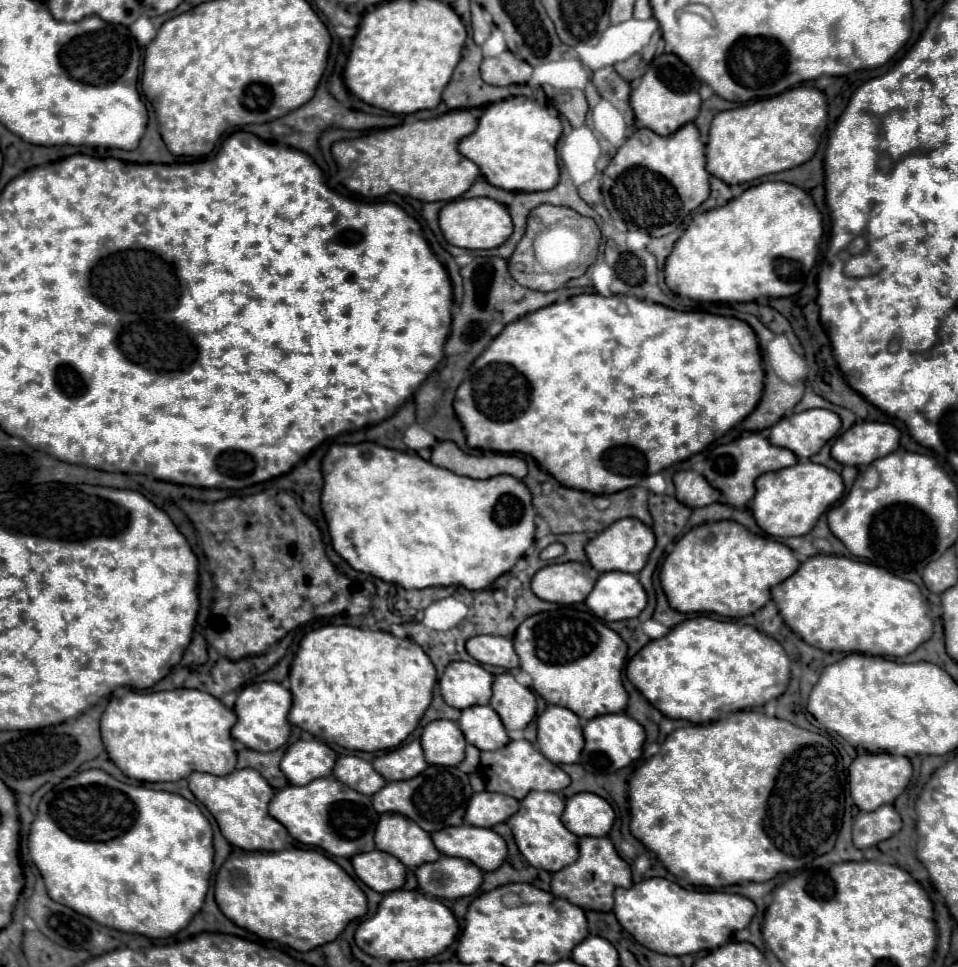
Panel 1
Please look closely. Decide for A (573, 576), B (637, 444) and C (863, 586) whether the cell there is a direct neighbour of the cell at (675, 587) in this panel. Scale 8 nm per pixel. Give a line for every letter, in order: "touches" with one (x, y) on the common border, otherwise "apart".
A: apart
B: apart
C: touches (783, 580)

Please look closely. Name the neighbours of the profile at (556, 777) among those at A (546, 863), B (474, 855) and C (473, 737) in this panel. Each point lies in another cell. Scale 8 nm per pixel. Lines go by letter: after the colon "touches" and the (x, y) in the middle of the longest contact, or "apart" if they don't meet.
A: touches (540, 791)
B: apart
C: touches (496, 748)

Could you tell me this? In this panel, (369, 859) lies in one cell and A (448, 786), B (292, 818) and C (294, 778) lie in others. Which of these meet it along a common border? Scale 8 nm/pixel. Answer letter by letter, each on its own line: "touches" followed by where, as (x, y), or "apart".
A: apart
B: touches (363, 852)
C: apart

